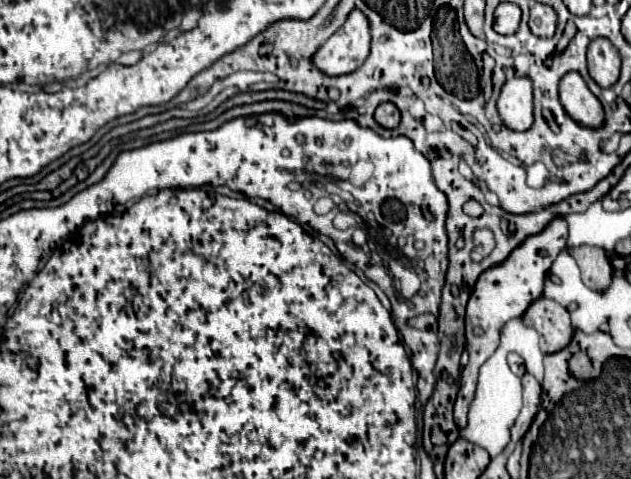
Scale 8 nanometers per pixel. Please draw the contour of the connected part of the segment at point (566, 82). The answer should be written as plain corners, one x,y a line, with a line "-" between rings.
575,71
567,73
559,83
559,99
567,115
583,127
597,129
605,121
601,101
589,91
583,77

